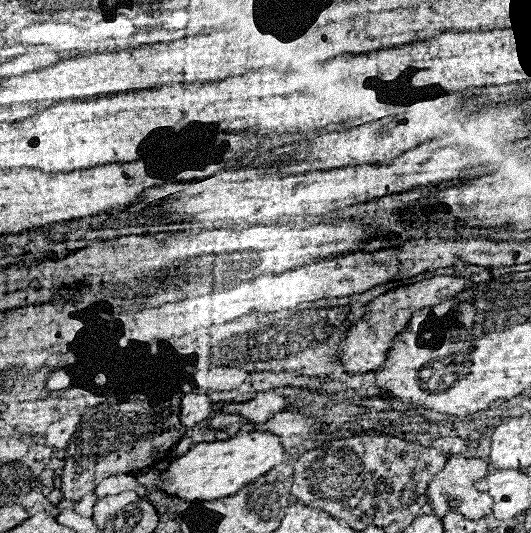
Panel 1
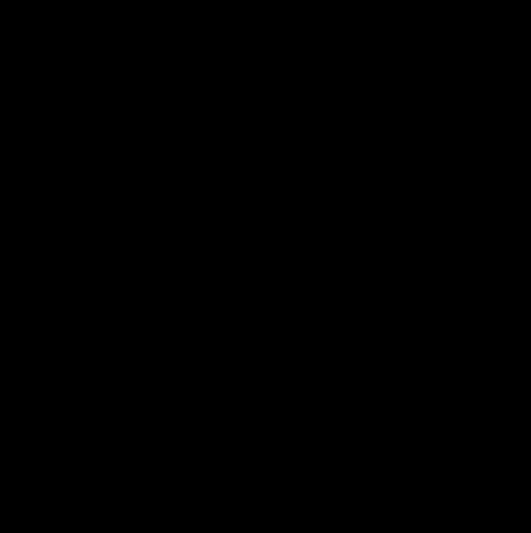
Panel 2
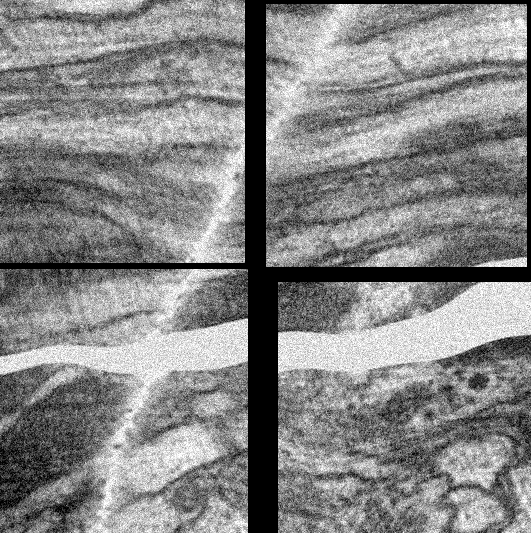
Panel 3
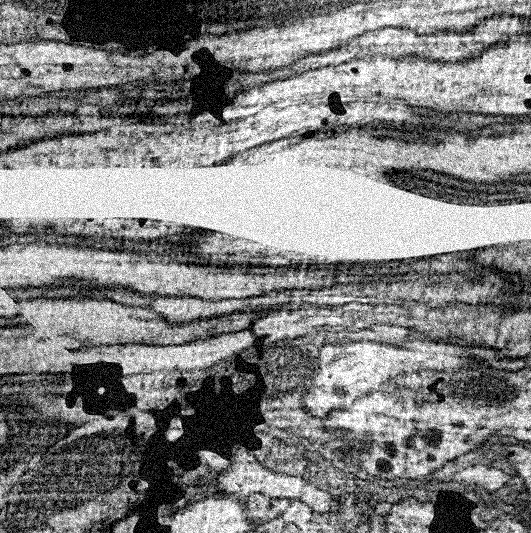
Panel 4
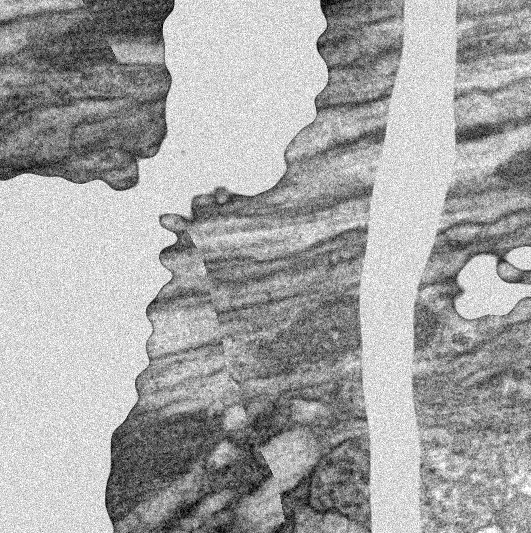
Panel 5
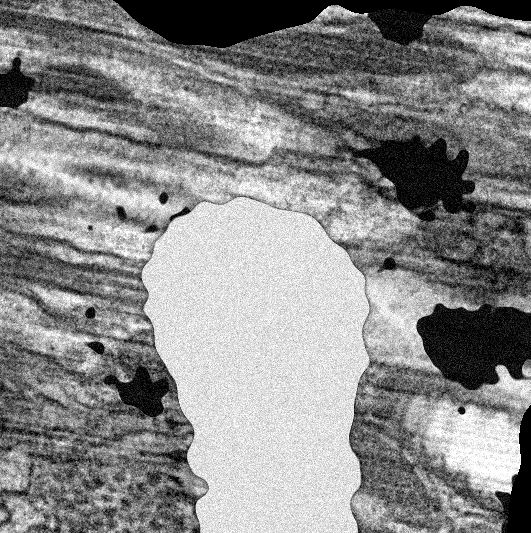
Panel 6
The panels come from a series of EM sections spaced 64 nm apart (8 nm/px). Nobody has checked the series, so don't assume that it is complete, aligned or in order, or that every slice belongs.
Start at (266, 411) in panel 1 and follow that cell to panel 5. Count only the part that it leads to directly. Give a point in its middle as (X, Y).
(313, 413)

